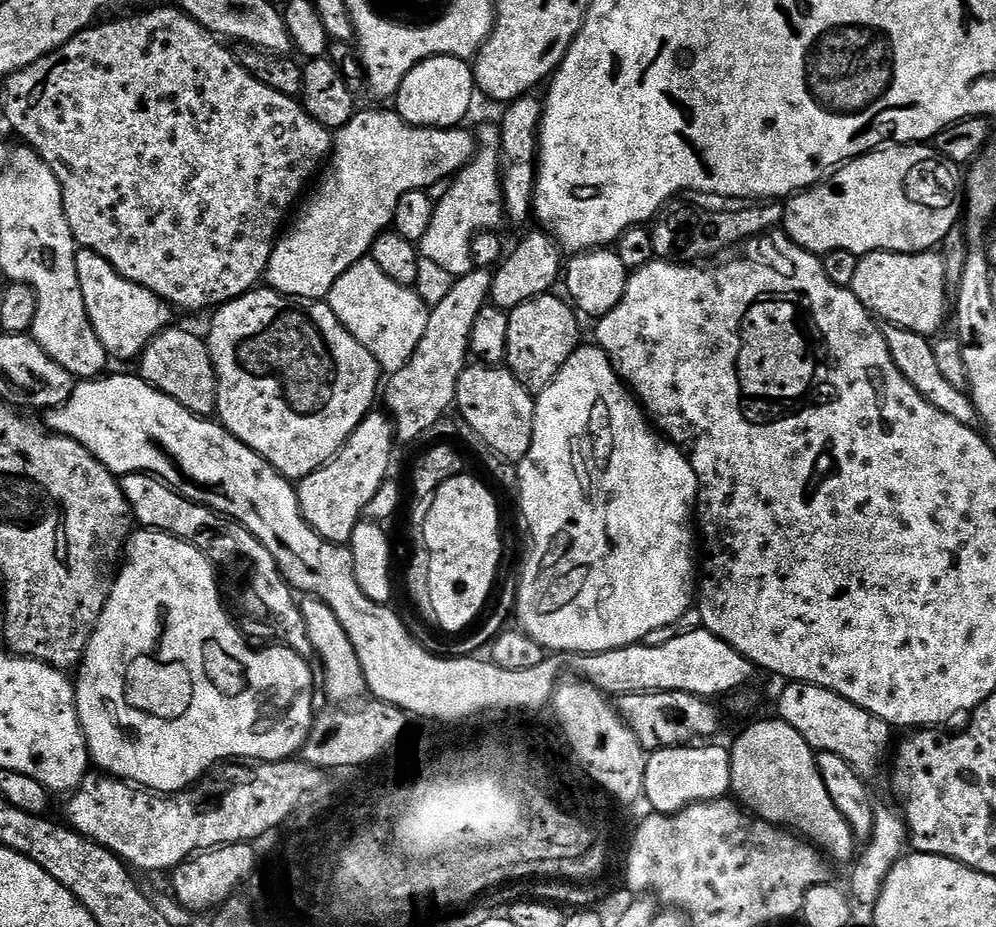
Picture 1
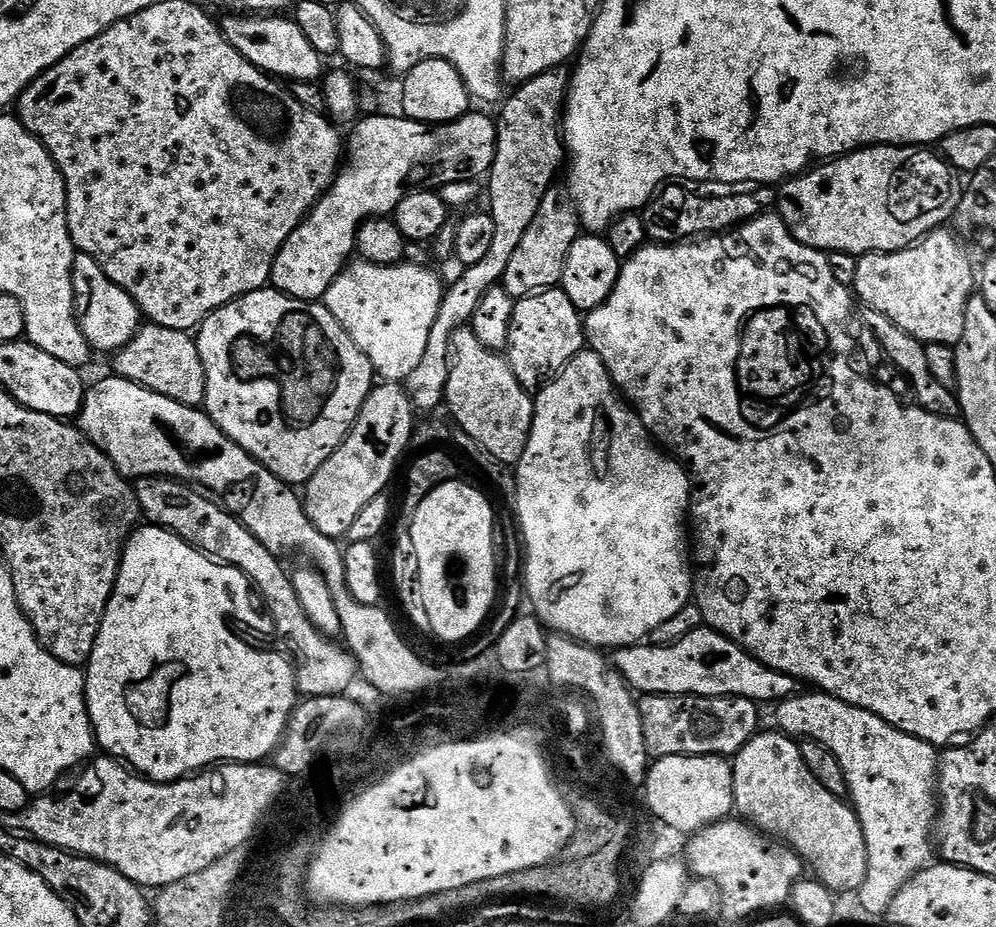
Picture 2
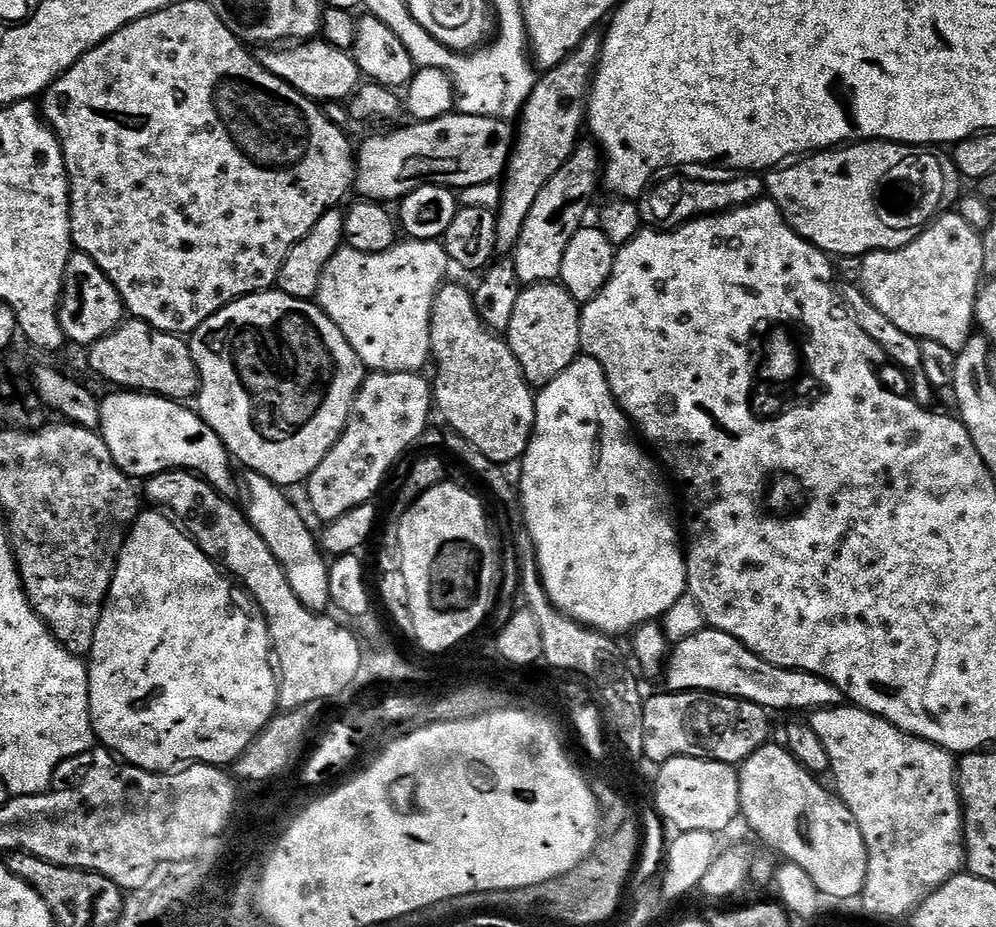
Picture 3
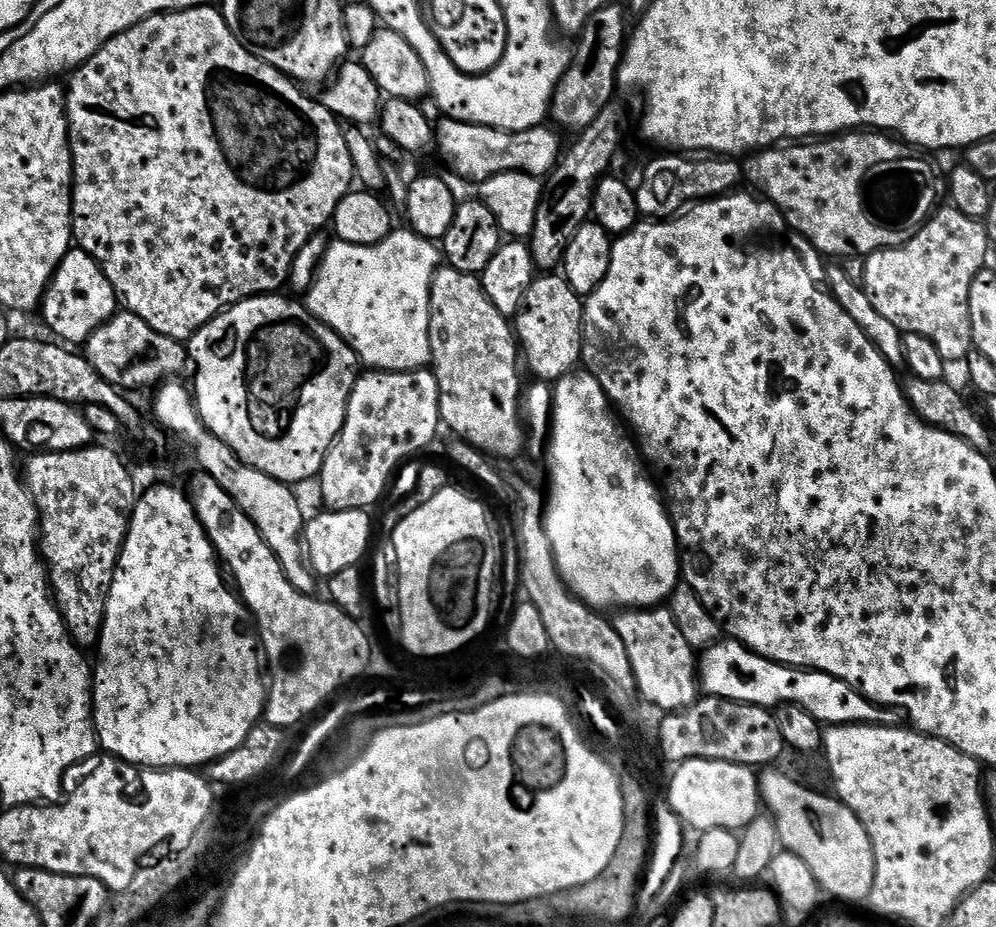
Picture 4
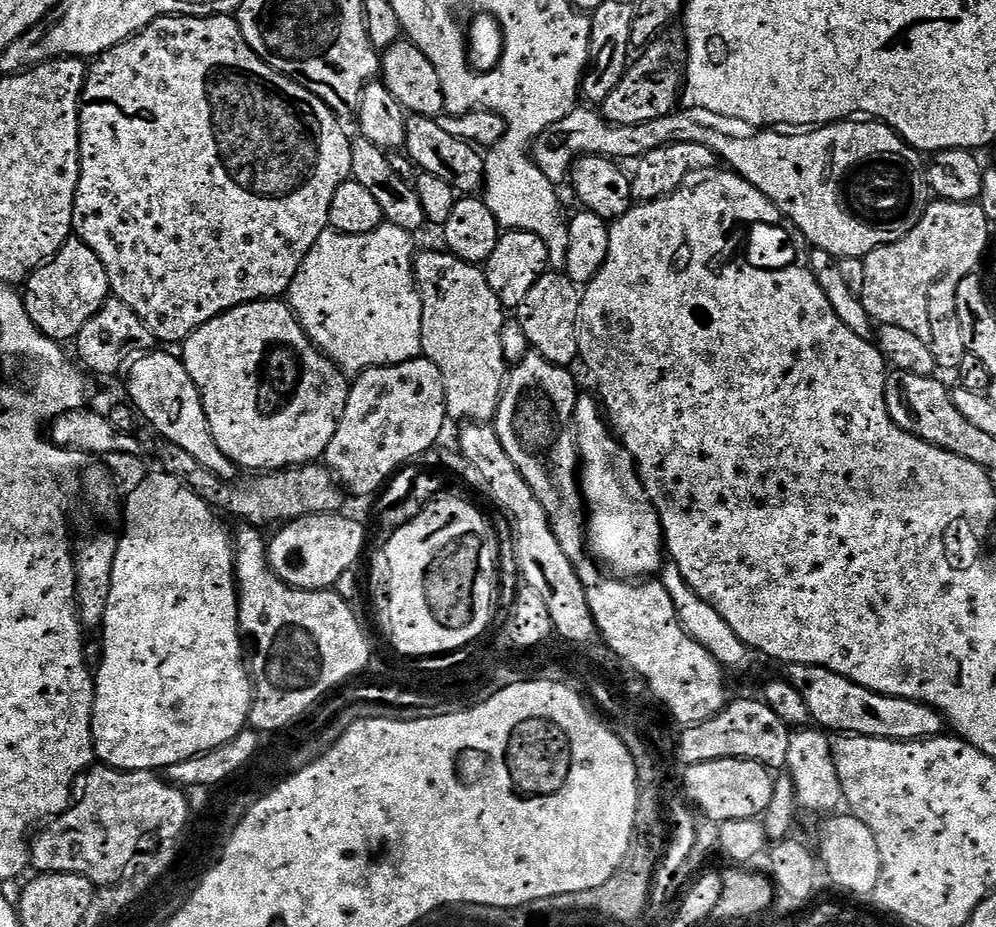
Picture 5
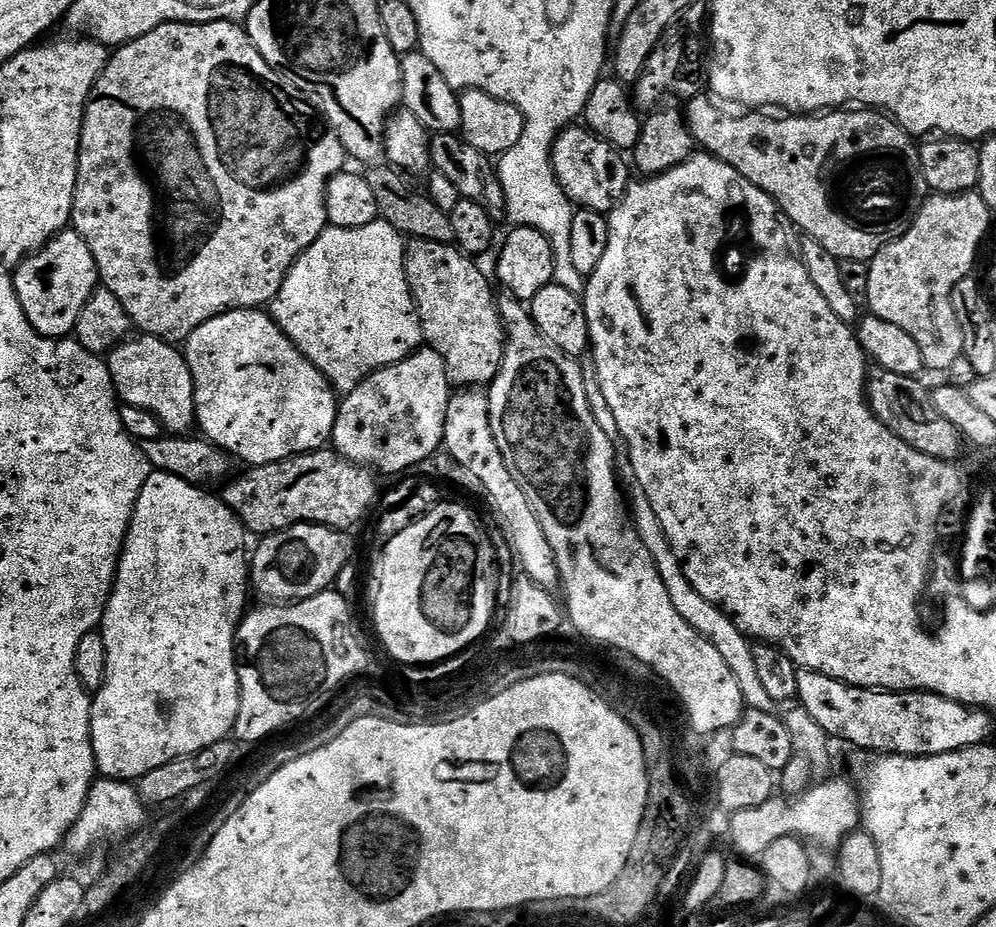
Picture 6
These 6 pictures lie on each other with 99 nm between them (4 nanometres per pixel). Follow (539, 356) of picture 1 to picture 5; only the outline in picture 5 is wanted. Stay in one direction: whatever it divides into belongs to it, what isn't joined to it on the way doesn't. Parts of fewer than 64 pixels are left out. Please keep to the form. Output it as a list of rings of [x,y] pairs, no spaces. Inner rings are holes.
[[[563,271],[543,272],[534,282],[526,299],[514,309],[514,316],[520,323],[520,332],[528,339],[533,353],[546,358],[560,368],[577,363],[580,354],[580,298],[581,289]]]

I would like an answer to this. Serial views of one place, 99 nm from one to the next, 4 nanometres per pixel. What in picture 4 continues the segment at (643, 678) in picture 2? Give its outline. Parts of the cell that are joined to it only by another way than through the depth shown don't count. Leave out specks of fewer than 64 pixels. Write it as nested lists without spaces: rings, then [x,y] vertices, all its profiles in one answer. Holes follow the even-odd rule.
[[[721,638],[698,656],[698,684],[707,695],[743,704],[757,704],[775,710],[782,704],[797,704],[814,714],[822,726],[834,724],[887,724],[897,723],[897,709],[884,708],[868,700],[854,686],[813,668],[791,668],[767,660],[752,652],[745,644],[731,638]]]

